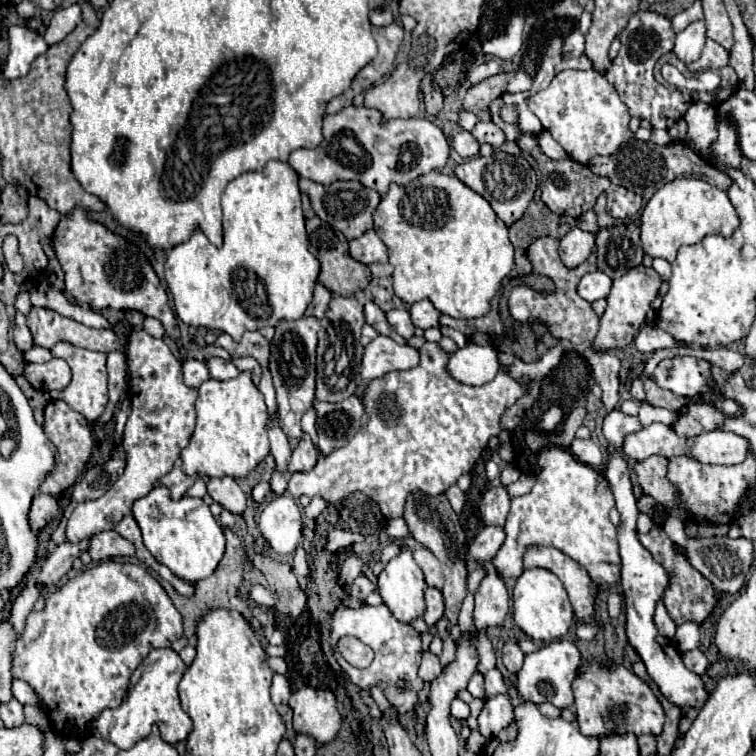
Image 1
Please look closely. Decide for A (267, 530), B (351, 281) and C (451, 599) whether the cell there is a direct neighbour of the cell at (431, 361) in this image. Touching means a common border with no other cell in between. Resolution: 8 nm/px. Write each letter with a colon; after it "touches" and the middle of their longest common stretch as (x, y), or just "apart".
A: touches (291, 495)
B: apart
C: touches (422, 493)

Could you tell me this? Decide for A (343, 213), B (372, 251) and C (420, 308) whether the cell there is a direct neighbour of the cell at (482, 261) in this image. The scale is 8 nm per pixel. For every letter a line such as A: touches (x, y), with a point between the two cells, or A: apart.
A: touches (374, 212)
B: touches (383, 242)
C: touches (430, 301)

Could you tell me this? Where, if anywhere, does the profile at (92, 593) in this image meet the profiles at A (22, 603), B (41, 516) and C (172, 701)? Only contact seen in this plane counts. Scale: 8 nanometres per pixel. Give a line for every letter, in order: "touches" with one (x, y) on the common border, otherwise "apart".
A: touches (24, 626)
B: apart
C: touches (110, 708)

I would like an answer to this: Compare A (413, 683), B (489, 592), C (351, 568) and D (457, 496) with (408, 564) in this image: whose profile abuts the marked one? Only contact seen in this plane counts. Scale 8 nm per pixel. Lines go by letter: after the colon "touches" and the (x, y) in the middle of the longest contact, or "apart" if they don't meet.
A: touches (394, 616)
B: apart
C: apart
D: apart

